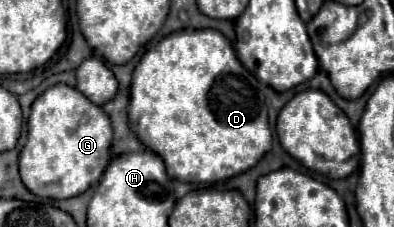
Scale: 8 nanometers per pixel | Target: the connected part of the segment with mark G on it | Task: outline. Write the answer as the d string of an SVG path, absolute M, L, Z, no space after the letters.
M55 84L31 108L27 144L19 154L19 174L29 192L41 198L67 200L95 184L109 164L113 128L103 108L89 102L77 88Z

